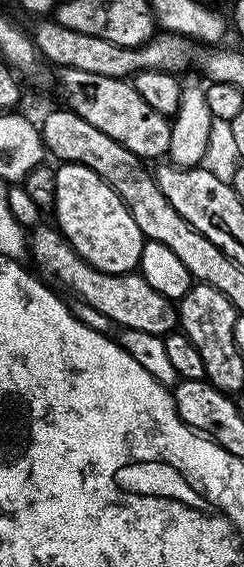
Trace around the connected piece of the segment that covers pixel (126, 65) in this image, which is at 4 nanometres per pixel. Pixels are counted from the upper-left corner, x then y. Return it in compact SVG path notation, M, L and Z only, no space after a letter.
M38 17L34 24L29 24L30 36L38 46L43 60L47 64L55 63L55 68L80 69L83 73L100 73L100 77L116 77L129 80L140 71L169 71L182 73L194 59L196 43L184 35L167 33L155 34L142 47L112 45L104 37L91 37L89 33L80 33L77 29L67 29L53 17Z

